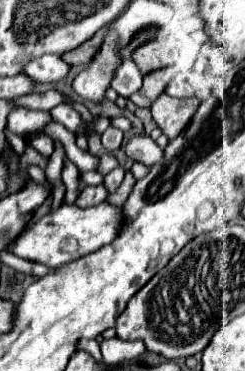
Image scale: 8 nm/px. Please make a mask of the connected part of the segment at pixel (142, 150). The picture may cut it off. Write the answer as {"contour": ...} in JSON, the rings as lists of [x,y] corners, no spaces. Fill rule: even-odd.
{"contour":[[[133,135],[127,143],[121,145],[127,157],[141,161],[143,165],[155,165],[163,157],[163,149],[149,135]]]}

